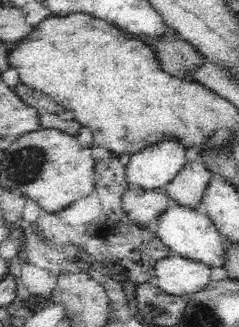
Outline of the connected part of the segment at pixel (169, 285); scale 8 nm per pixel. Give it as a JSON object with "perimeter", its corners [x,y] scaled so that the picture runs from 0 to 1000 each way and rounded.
{"perimeter":[[[703,780],[653,801],[657,875],[703,902],[795,905],[883,859],[887,817],[757,780]]]}

